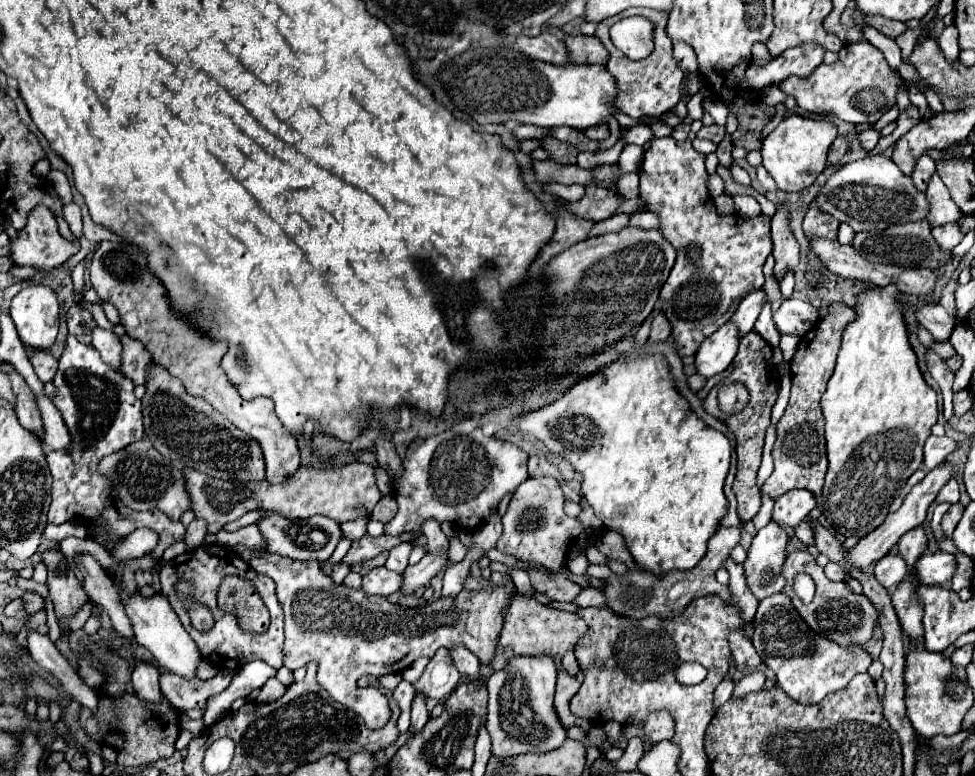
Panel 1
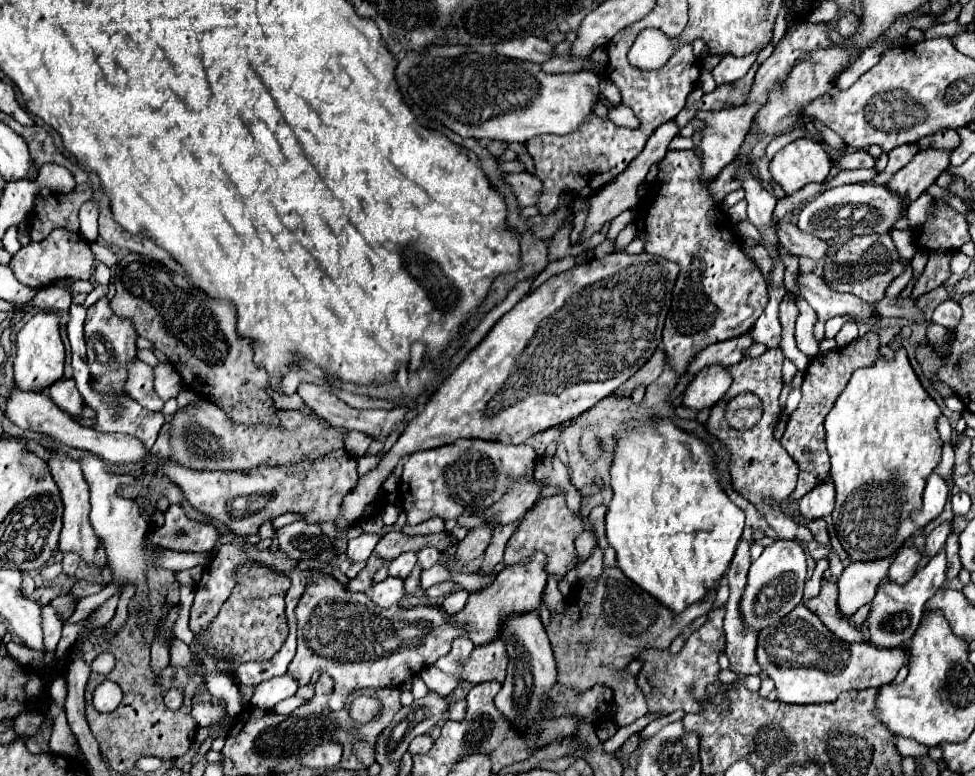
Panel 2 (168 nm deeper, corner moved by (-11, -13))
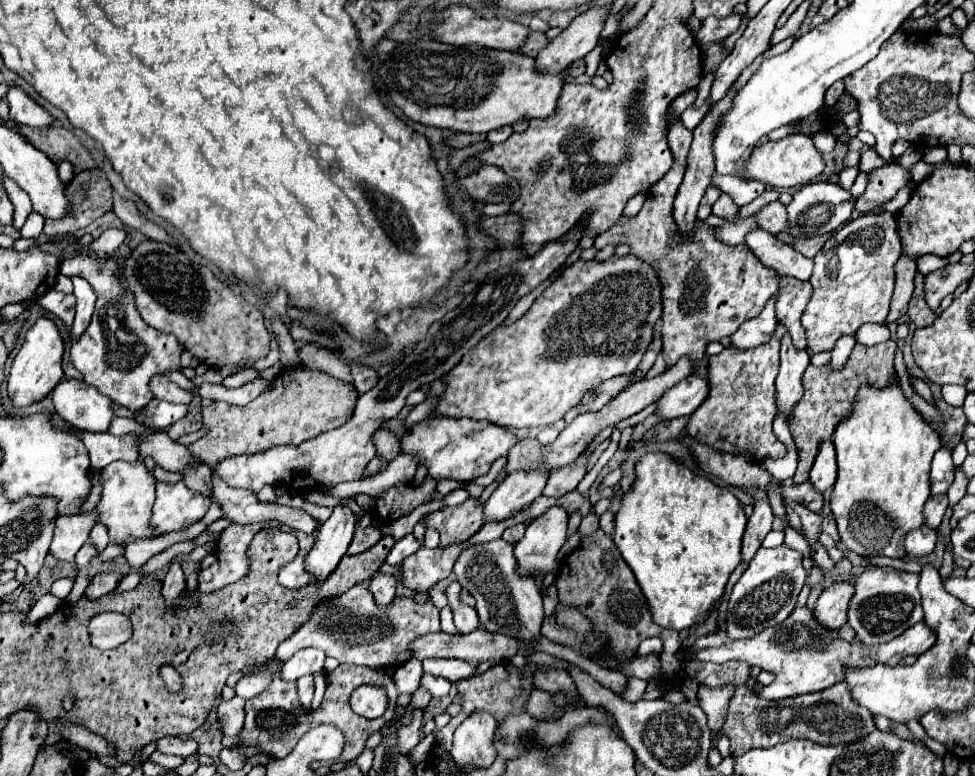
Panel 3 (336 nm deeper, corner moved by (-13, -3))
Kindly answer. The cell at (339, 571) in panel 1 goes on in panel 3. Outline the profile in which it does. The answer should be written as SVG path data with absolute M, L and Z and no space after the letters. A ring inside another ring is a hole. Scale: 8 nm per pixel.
M366 528L366 530L356 530L354 534L354 540L348 548L348 556L356 556L356 554L362 554L366 550L370 550L374 544L378 544L378 540L382 538L380 534L380 528Z

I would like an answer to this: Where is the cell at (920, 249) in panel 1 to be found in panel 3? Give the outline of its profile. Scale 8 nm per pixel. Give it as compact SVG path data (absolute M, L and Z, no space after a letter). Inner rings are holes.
M868 214L856 220L850 220L842 226L832 238L826 240L822 250L814 258L814 276L810 278L814 286L814 296L806 306L802 316L802 326L808 336L808 352L816 354L820 350L832 350L834 342L844 334L854 334L862 324L874 322L884 324L890 308L890 286L894 284L894 264L898 262L898 232L894 214Z

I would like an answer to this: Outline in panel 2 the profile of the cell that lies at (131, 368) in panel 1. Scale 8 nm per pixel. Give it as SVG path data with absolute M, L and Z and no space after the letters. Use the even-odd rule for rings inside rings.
M160 362L154 368L154 388L162 400L170 400L170 398L178 396L178 392L184 388L184 380L178 376L178 372L172 364Z

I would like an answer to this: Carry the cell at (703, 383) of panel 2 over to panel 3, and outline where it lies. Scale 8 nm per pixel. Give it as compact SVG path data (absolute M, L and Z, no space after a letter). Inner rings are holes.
M692 374L686 380L680 380L656 402L656 414L660 414L664 420L692 414L708 398L708 394L710 394L708 380Z

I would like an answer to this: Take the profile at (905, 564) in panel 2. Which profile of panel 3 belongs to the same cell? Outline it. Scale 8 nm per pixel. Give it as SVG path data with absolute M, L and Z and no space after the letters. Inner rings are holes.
M922 526L918 530L910 530L906 534L906 556L908 558L922 558L928 556L934 550L936 544L936 532L928 526Z

